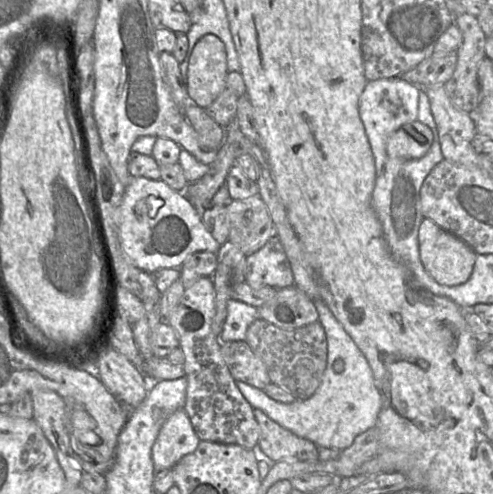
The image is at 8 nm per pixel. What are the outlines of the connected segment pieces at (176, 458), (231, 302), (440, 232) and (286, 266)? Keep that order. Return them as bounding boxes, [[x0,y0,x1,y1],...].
[[152,408,199,472],[218,298,258,342],[418,217,477,285],[244,235,294,289]]

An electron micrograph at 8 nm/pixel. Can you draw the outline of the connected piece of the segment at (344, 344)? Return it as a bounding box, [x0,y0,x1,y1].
[236,299,382,450]

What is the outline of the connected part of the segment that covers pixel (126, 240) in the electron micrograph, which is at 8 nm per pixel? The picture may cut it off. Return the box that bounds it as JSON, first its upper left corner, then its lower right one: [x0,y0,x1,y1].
[119,177,221,273]

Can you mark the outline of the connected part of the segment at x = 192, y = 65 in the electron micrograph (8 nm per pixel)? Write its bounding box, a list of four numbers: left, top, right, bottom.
[185,34,227,106]

